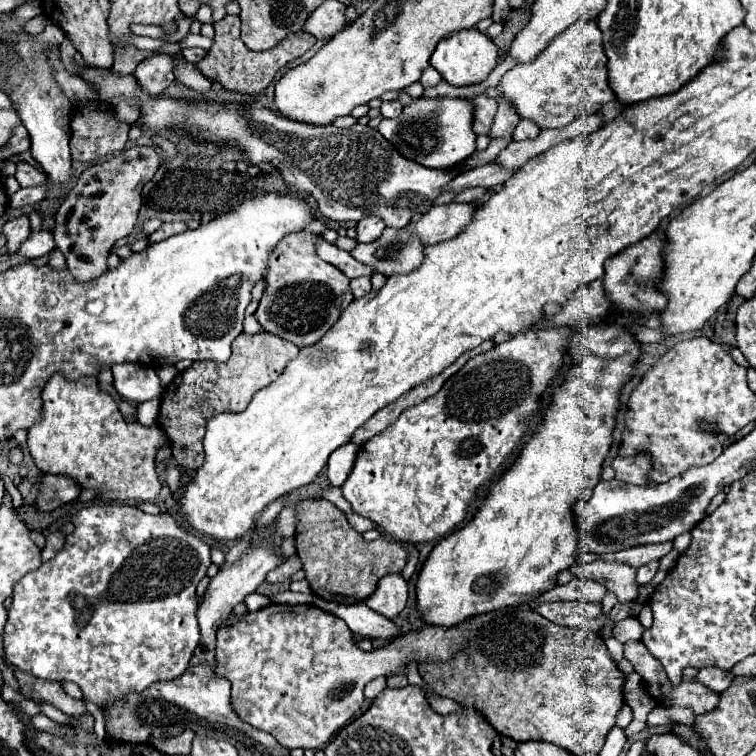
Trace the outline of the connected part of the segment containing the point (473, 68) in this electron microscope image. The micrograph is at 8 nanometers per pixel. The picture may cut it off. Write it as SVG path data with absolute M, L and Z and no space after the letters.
M478 29L456 31L456 33L440 39L440 43L436 45L436 51L432 53L432 59L430 59L430 65L442 75L442 79L456 87L482 83L488 77L488 73L496 67L496 63L498 63L498 47L492 43L490 37L486 37Z

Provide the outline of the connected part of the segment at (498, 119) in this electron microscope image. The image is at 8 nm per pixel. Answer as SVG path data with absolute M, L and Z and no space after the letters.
M500 99L490 137L512 137L512 131L516 129L518 121L520 121L520 115L514 113L512 103L508 99Z

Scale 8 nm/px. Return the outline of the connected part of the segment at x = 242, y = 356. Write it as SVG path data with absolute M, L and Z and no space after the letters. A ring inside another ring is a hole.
M260 331L260 333L254 333L254 335L246 335L246 333L240 333L236 339L234 339L234 345L232 345L232 357L226 365L216 365L216 381L212 381L212 365L210 363L204 363L204 361L196 361L190 369L182 371L182 375L178 375L170 387L162 393L162 405L160 405L160 415L158 415L158 427L162 431L166 431L170 443L172 443L172 457L176 459L178 465L186 467L186 469L198 469L204 461L204 453L202 453L202 439L204 439L204 425L206 425L206 419L212 417L214 413L238 413L238 411L244 411L248 407L248 403L252 401L254 393L260 391L262 387L266 387L268 383L272 383L286 367L288 361L292 361L296 355L298 355L298 347L290 341L284 341L282 337L278 335L270 335L266 331Z

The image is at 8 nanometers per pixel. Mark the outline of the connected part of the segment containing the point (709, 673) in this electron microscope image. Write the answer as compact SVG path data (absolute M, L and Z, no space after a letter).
M706 667L706 669L700 669L698 675L696 675L696 681L706 685L710 691L716 691L716 693L722 693L726 687L730 687L730 681L734 677L730 677L728 671L722 671L722 669L714 669L714 667Z

